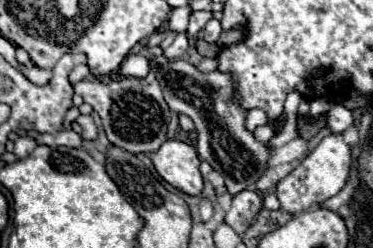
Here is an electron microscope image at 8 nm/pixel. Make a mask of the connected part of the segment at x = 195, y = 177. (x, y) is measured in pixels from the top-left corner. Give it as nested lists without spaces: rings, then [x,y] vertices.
[[[166,140],[150,154],[156,172],[184,194],[200,196],[204,180],[200,176],[200,158],[196,148],[182,140]]]

